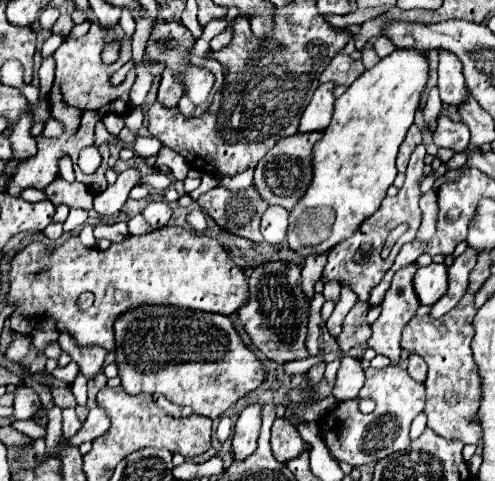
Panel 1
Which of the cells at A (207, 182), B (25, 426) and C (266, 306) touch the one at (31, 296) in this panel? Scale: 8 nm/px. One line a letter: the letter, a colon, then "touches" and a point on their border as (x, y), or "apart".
A: apart
B: apart
C: touches (247, 288)

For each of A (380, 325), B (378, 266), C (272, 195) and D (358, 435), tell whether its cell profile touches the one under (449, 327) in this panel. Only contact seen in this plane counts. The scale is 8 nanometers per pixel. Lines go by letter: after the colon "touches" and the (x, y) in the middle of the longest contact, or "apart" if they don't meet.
A: touches (402, 330)
B: apart
C: apart
D: touches (425, 396)

